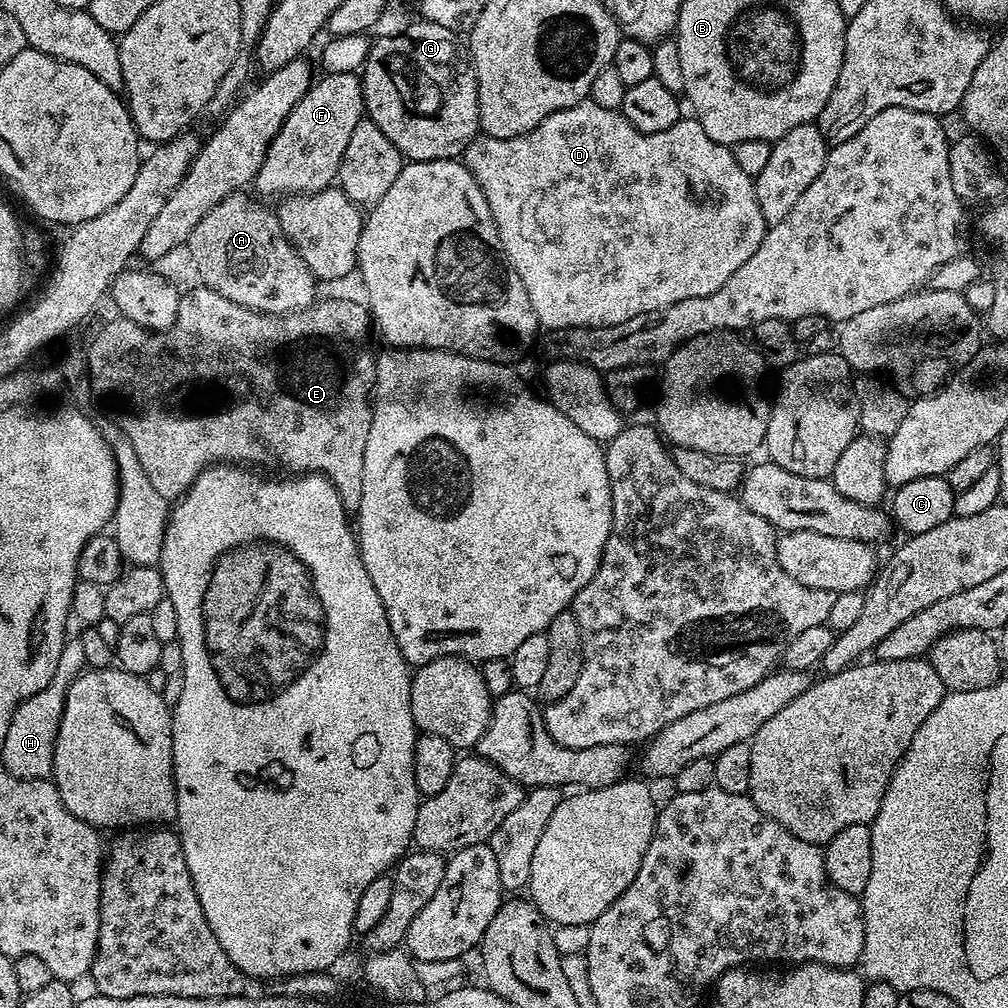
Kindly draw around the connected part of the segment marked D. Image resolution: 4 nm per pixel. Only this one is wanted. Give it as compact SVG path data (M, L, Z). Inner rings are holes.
M590 99L581 104L570 106L566 110L558 110L550 114L533 132L514 138L494 138L477 134L462 153L462 163L472 172L478 182L480 193L490 206L490 214L496 223L500 245L504 247L506 258L522 278L522 286L526 286L526 294L530 294L530 306L534 306L534 314L538 314L541 329L563 330L565 328L601 328L614 326L618 322L626 322L626 318L638 318L638 314L646 314L650 310L658 310L662 306L670 306L674 302L682 302L682 298L698 298L706 294L714 294L718 286L758 250L762 242L766 225L758 210L756 201L756 185L753 177L736 161L731 147L714 142L706 130L695 118L681 118L670 130L661 132L640 132L624 117L623 112L606 110L606 106L598 106Z

